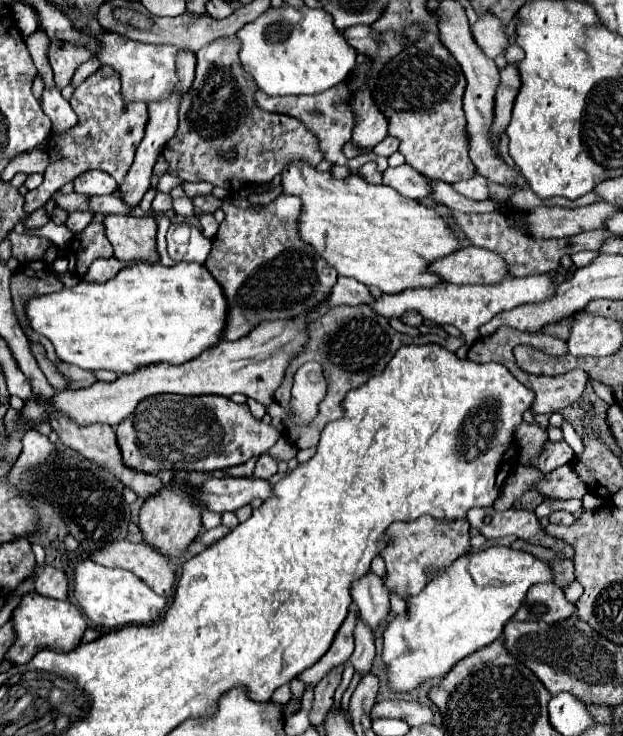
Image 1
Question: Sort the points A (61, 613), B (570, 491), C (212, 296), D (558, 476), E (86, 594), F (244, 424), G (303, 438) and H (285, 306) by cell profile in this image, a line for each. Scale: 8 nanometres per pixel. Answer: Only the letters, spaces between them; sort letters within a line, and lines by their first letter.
A
B D
C
E
F
G
H

